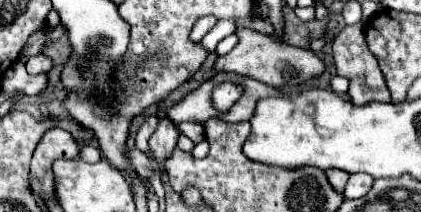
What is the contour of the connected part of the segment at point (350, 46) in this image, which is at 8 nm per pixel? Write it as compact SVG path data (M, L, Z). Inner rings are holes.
M354 24L354 26L346 26L344 30L340 30L332 42L332 52L334 52L338 76L346 76L350 80L348 94L350 94L352 104L362 106L368 102L390 102L392 100L390 90L380 72L378 60L372 56L372 52L368 50L368 44L364 40L364 24Z

